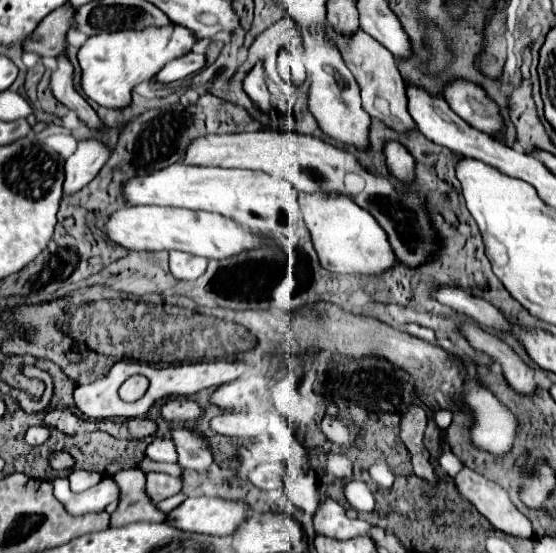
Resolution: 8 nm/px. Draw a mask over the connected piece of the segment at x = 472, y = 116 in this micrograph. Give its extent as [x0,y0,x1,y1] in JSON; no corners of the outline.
[445,80,503,134]

